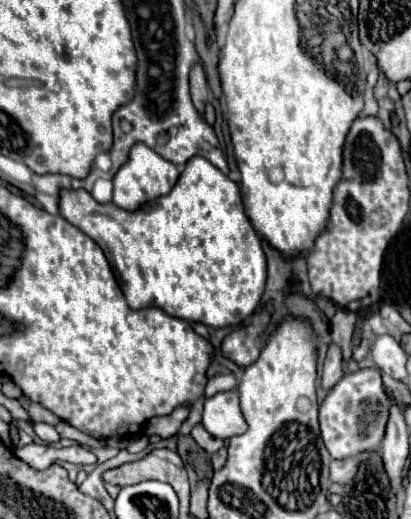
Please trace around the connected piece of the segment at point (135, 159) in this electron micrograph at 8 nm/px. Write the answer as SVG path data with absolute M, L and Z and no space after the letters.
M136 143L130 153L128 153L128 161L118 169L118 173L114 175L114 205L126 209L126 211L134 211L140 205L166 195L172 185L178 181L178 169L176 165L172 165L170 161L162 159L154 149L150 149L144 143Z

